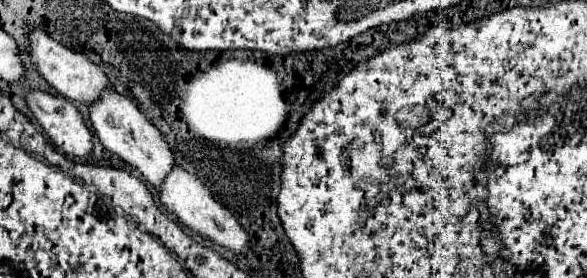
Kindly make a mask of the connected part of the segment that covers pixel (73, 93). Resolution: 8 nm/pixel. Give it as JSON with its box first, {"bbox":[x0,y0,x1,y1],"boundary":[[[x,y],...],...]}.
{"bbox":[31,26,111,104],"boundary":[[[35,26],[35,30],[31,32],[31,60],[35,62],[37,70],[41,72],[41,76],[65,98],[69,100],[77,100],[77,102],[85,102],[85,104],[93,104],[95,100],[101,98],[101,94],[111,86],[109,78],[105,76],[105,72],[93,64],[87,56],[73,52],[69,48],[65,48],[63,44],[59,44],[57,40],[53,40],[51,36],[47,36],[41,28]]]}

